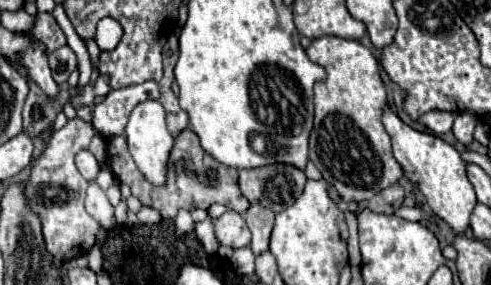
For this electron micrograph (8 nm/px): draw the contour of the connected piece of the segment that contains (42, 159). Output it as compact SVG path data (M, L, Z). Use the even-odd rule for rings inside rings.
M80 117L68 119L68 123L62 129L52 133L42 155L34 159L30 181L26 185L26 197L32 201L34 209L42 215L42 231L46 247L56 259L62 261L88 253L90 247L96 243L98 221L94 221L84 209L84 195L88 181L80 175L80 171L74 165L74 155L80 149L86 149L94 135L96 129L90 121L84 121Z

